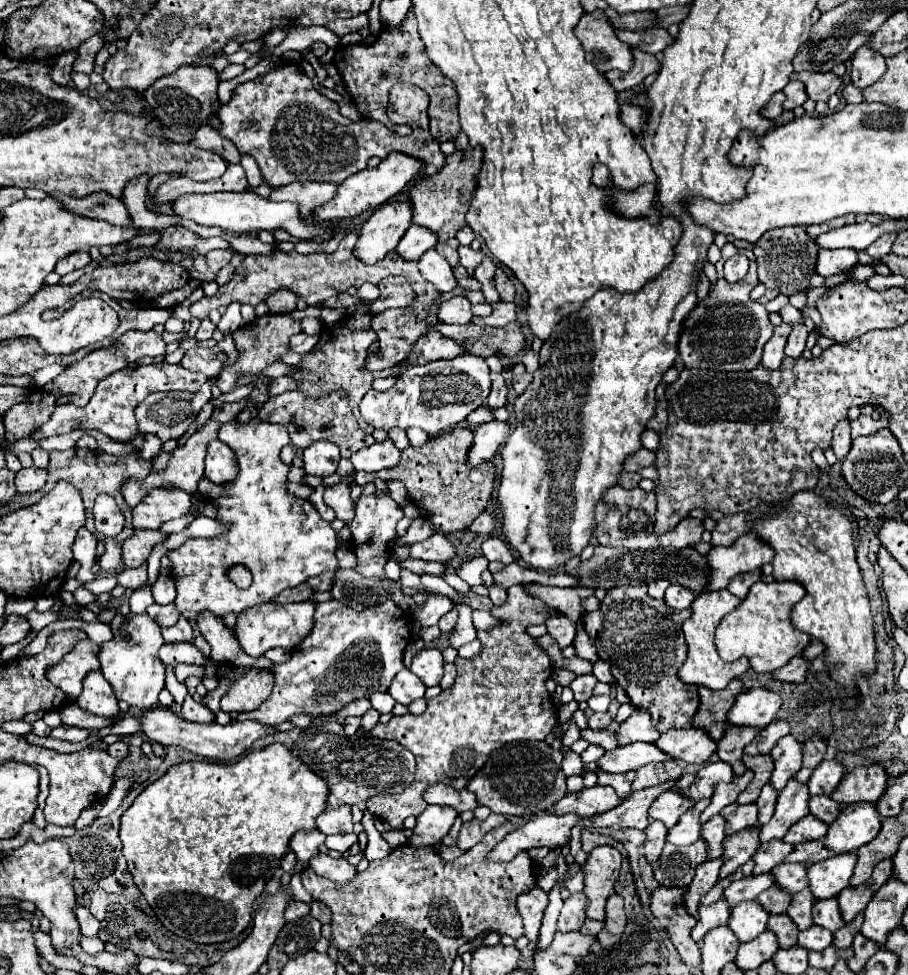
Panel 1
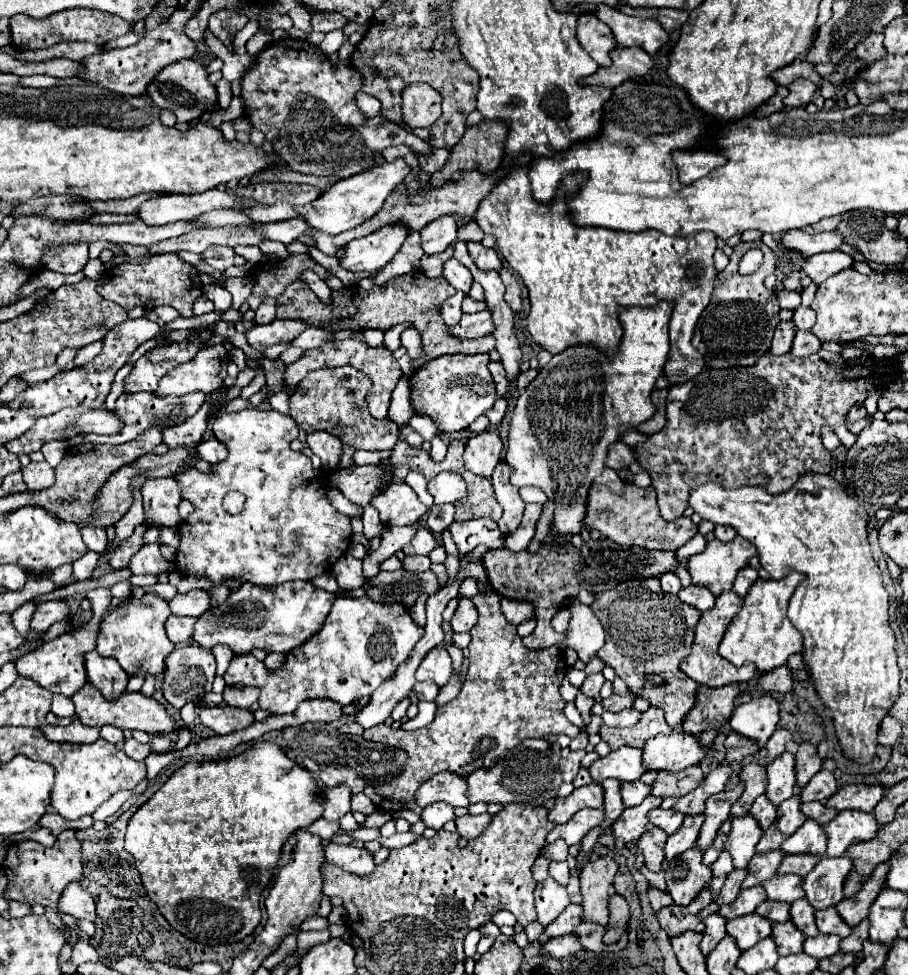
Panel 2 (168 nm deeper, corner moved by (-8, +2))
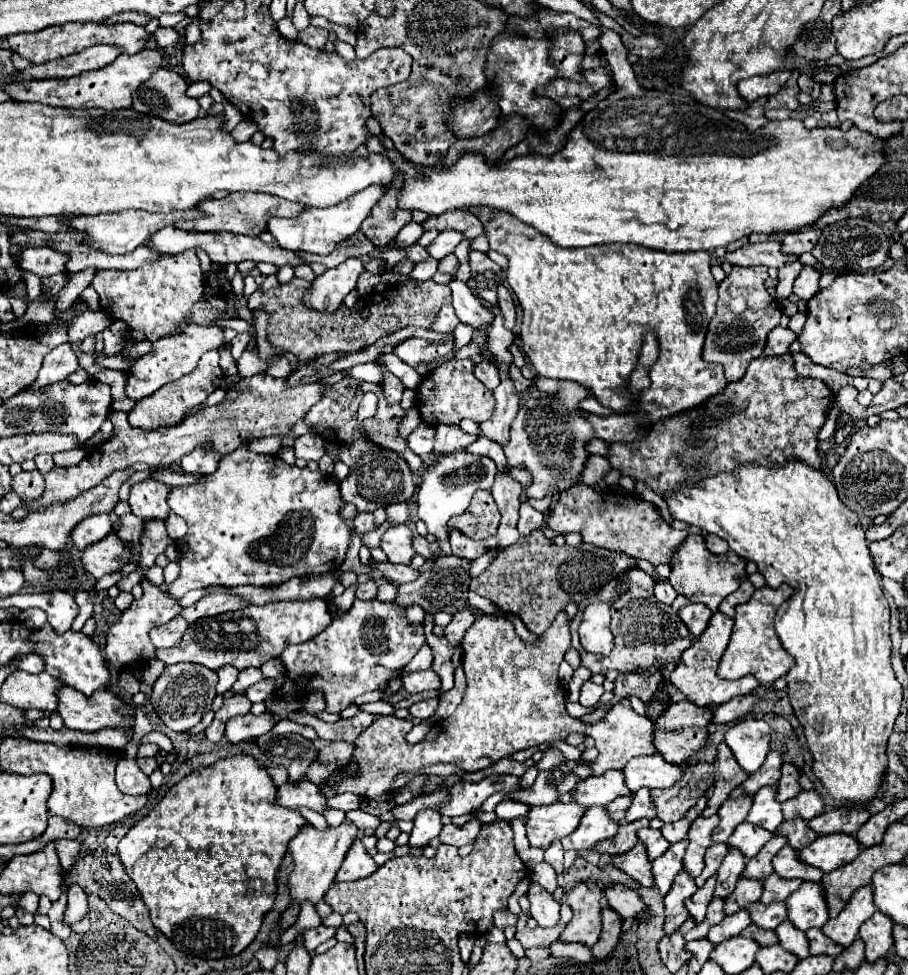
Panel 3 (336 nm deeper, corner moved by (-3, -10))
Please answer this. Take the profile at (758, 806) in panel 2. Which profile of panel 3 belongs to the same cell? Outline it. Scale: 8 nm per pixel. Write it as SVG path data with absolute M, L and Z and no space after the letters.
M742 822L730 836L728 846L738 848L746 858L754 858L770 838L772 838L772 834L768 830L754 826L750 822Z

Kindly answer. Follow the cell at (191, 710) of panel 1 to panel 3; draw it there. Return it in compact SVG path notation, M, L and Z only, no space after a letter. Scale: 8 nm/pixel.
M248 712L244 716L234 716L226 722L224 738L232 744L238 744L242 740L258 738L258 736L270 732L272 726L274 726L274 722L270 720L270 712L264 712L260 716L254 716L252 712Z

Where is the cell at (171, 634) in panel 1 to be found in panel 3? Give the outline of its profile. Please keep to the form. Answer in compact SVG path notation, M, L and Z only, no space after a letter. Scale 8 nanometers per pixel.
M176 616L168 624L154 628L154 632L150 632L150 640L156 648L174 648L182 640L188 626L190 624L182 616Z

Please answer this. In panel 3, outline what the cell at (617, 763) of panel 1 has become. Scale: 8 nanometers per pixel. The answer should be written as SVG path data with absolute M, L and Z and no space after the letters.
M610 770L602 776L590 776L586 780L580 780L574 788L574 800L586 808L590 806L604 806L610 800L618 796L628 796L630 790L624 782L622 770Z

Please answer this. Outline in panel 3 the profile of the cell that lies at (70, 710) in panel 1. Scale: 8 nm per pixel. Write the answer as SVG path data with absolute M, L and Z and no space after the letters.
M64 686L58 692L58 714L66 728L80 732L98 732L102 728L120 728L130 732L134 718L120 714L128 706L118 694L110 690L98 690L94 696L82 696L76 688Z

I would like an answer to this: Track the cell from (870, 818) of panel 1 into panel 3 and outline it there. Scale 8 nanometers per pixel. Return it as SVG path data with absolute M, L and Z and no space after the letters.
M824 834L800 850L800 858L822 872L832 872L834 868L854 860L858 854L860 842L850 834Z

